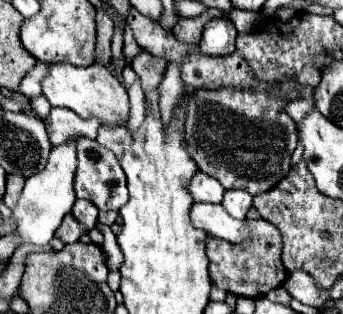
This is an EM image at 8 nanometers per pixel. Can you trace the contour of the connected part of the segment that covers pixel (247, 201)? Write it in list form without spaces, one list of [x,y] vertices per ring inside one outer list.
[[[225,191],[221,205],[231,213],[231,217],[245,219],[247,211],[253,207],[253,197],[247,191]]]

